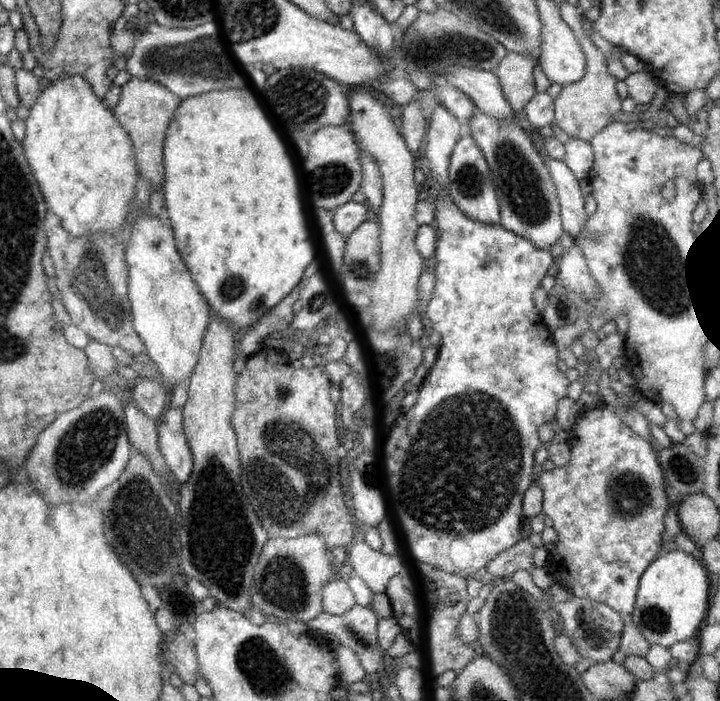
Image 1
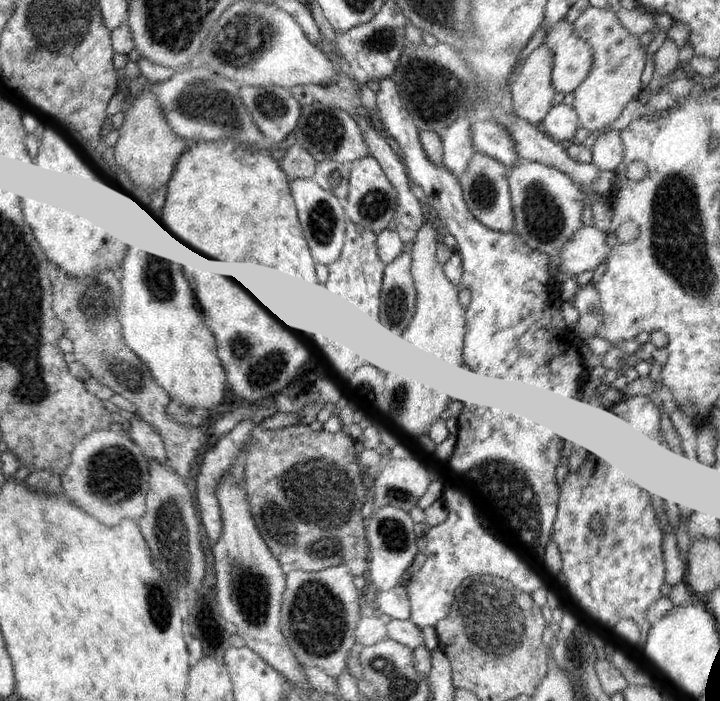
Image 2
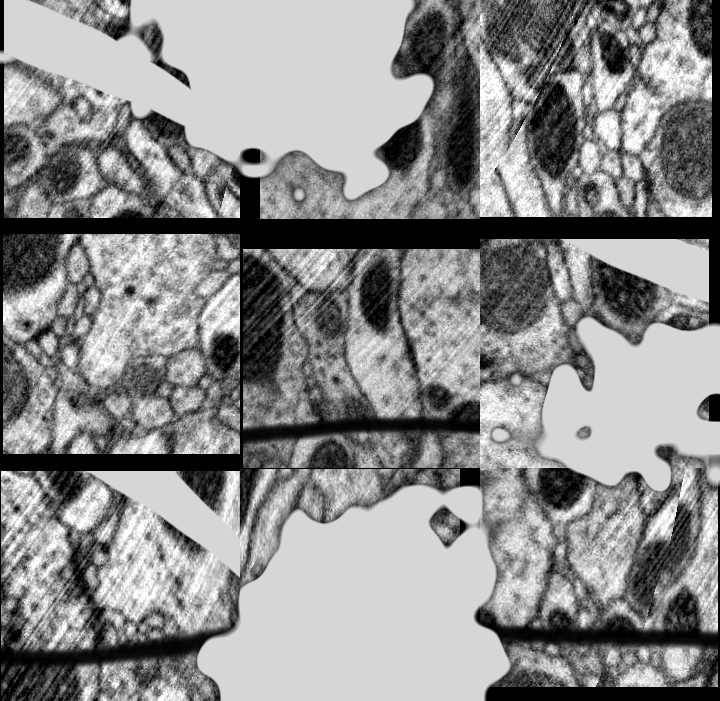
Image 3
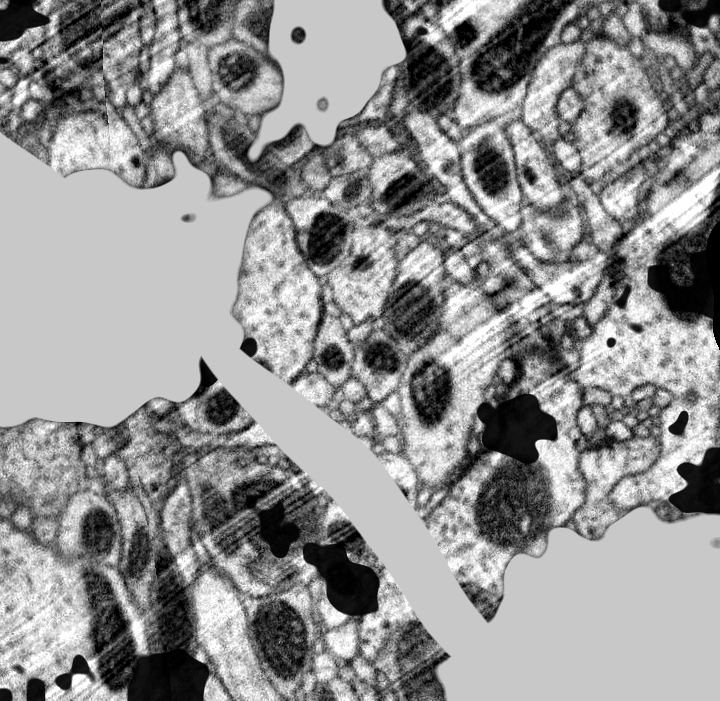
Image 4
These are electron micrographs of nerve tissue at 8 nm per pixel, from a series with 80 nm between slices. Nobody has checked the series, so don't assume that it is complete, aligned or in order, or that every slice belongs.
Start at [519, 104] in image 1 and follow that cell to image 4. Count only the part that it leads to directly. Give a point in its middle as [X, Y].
[554, 74]

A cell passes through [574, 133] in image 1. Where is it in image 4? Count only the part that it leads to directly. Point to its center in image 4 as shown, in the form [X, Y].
[622, 107]

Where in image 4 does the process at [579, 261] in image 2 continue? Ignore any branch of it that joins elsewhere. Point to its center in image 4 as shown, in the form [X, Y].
[573, 283]

